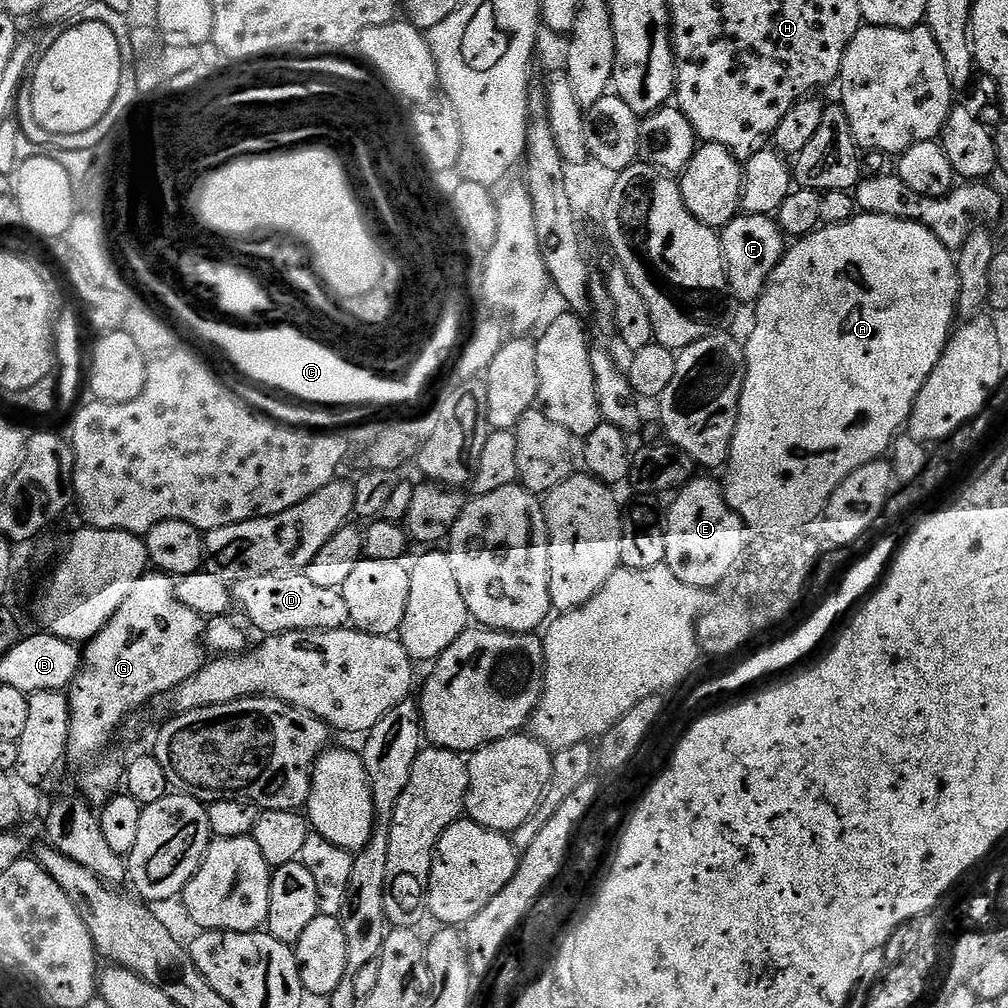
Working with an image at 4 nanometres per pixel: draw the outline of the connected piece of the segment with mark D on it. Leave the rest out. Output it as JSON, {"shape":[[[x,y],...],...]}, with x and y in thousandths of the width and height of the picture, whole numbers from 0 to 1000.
{"shape":[[[260,569],[233,576],[229,580],[230,597],[235,604],[242,606],[242,611],[263,632],[278,631],[281,627],[326,627],[332,623],[343,623],[347,619],[347,604],[343,602],[343,593],[336,583],[324,583],[308,577],[301,569]]]}

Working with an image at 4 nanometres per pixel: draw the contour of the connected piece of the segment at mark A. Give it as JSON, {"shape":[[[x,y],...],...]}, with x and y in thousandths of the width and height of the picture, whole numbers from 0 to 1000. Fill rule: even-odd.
{"shape":[[[858,210],[850,212],[844,218],[835,220],[834,222],[823,222],[820,224],[811,225],[810,229],[800,235],[791,237],[790,242],[779,249],[778,255],[772,260],[772,264],[764,272],[762,282],[758,286],[758,290],[753,296],[750,306],[750,322],[746,325],[742,337],[738,341],[738,386],[734,392],[734,406],[730,412],[730,426],[728,427],[728,435],[726,436],[726,444],[722,447],[722,458],[720,467],[717,469],[716,483],[718,492],[722,496],[722,501],[728,505],[733,512],[736,513],[738,519],[743,525],[750,526],[755,524],[756,527],[762,528],[758,530],[773,530],[775,528],[785,528],[794,526],[799,523],[801,516],[806,516],[814,511],[817,505],[821,503],[821,495],[827,490],[827,486],[831,486],[831,482],[843,470],[847,470],[847,466],[851,466],[855,462],[859,462],[864,456],[874,455],[878,450],[877,447],[886,443],[887,438],[890,436],[889,428],[896,426],[901,419],[901,413],[905,409],[907,399],[911,395],[911,391],[915,387],[915,383],[919,383],[919,375],[923,375],[923,371],[927,367],[927,363],[931,363],[931,355],[935,355],[937,344],[939,343],[941,336],[946,328],[946,320],[950,311],[948,309],[948,301],[950,300],[950,292],[952,291],[952,281],[950,280],[950,268],[948,267],[948,255],[937,241],[931,236],[927,236],[927,232],[923,228],[919,228],[919,224],[915,224],[911,218],[892,218],[891,216],[883,216],[882,214],[872,214],[871,212],[863,212]]]}

